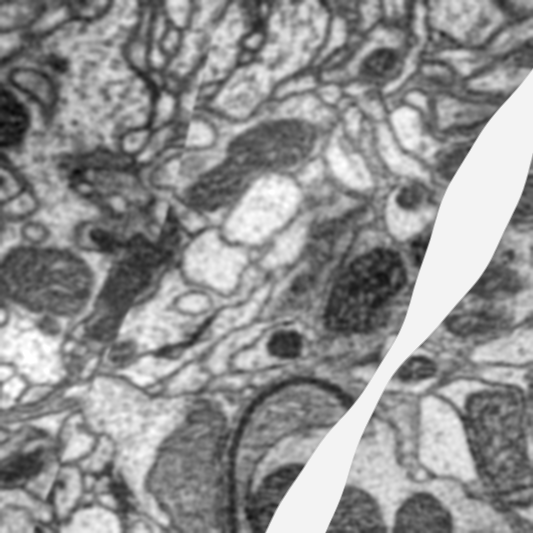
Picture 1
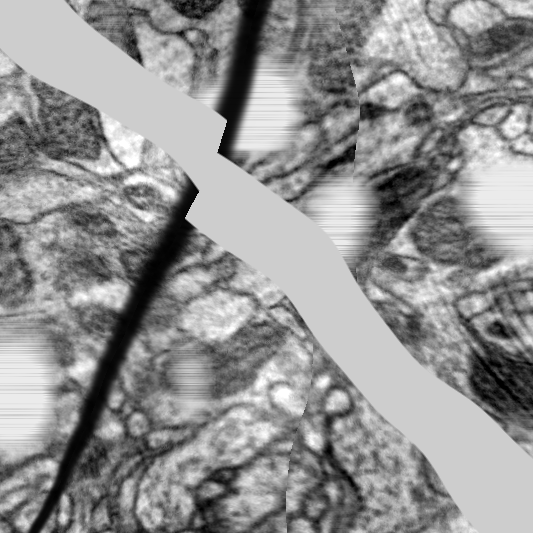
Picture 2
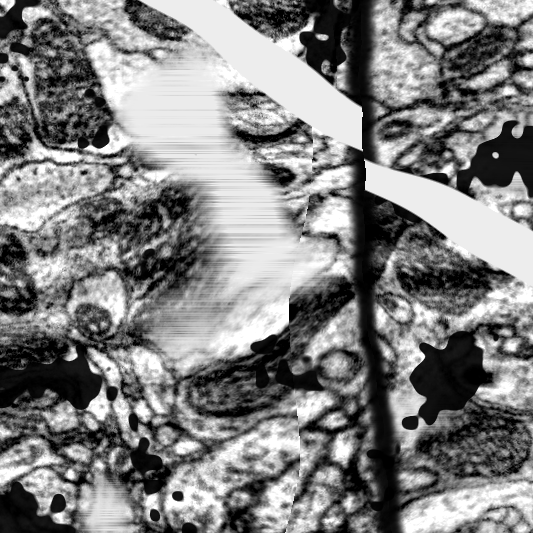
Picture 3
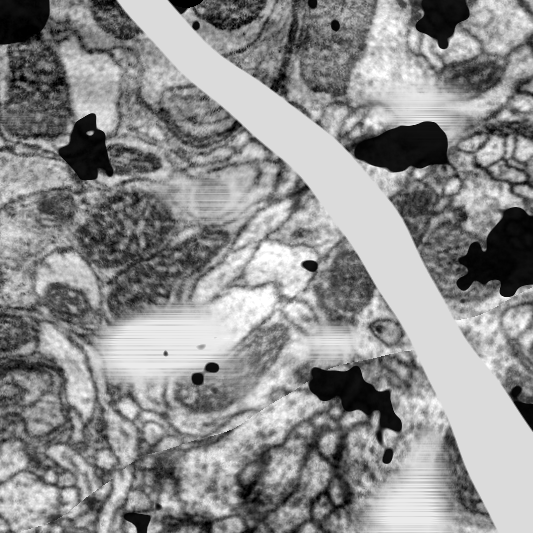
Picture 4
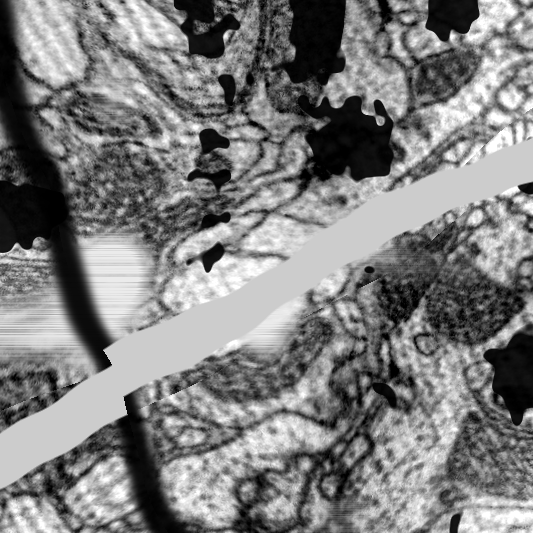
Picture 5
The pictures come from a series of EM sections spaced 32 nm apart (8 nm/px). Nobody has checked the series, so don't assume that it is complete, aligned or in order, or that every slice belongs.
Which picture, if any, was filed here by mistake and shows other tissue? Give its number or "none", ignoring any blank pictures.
none

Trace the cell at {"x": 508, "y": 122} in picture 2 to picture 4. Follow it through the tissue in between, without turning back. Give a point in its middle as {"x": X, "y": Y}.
{"x": 492, "y": 152}

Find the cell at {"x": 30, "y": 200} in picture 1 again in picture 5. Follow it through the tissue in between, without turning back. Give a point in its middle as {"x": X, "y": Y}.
{"x": 478, "y": 375}

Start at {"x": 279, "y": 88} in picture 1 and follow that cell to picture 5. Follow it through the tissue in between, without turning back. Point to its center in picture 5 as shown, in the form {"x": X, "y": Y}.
{"x": 193, "y": 437}

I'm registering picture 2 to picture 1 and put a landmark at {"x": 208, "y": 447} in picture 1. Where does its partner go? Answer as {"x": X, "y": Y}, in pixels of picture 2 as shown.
{"x": 331, "y": 35}

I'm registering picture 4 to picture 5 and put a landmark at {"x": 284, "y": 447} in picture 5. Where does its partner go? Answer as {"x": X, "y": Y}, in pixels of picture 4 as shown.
{"x": 283, "y": 420}

